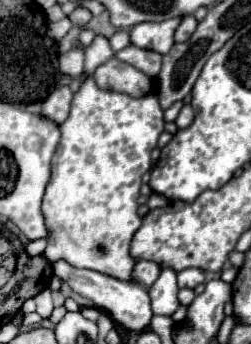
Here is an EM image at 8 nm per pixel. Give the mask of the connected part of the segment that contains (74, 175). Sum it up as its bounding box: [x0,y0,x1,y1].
[25,37,163,281]

